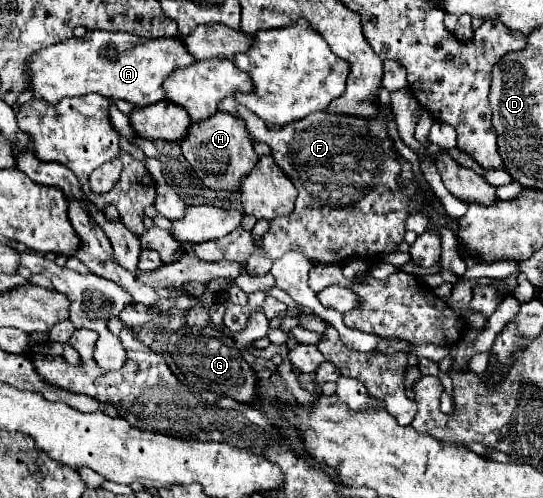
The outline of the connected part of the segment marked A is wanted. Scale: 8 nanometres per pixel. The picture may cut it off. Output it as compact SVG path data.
M88 31L86 37L64 41L40 49L30 59L34 97L56 103L62 97L80 97L100 93L108 99L126 99L136 107L148 107L166 97L164 81L180 67L188 67L196 59L186 49L184 41L174 39L144 39L128 33Z

